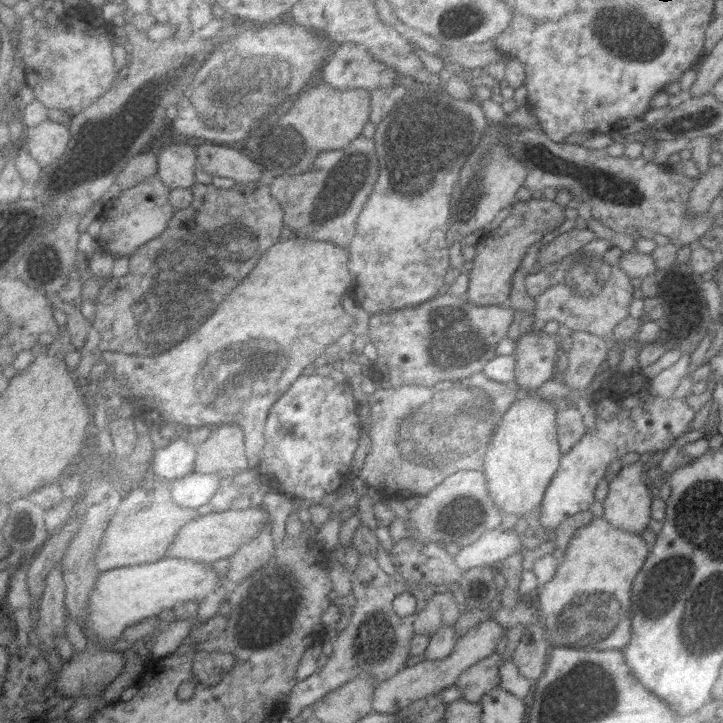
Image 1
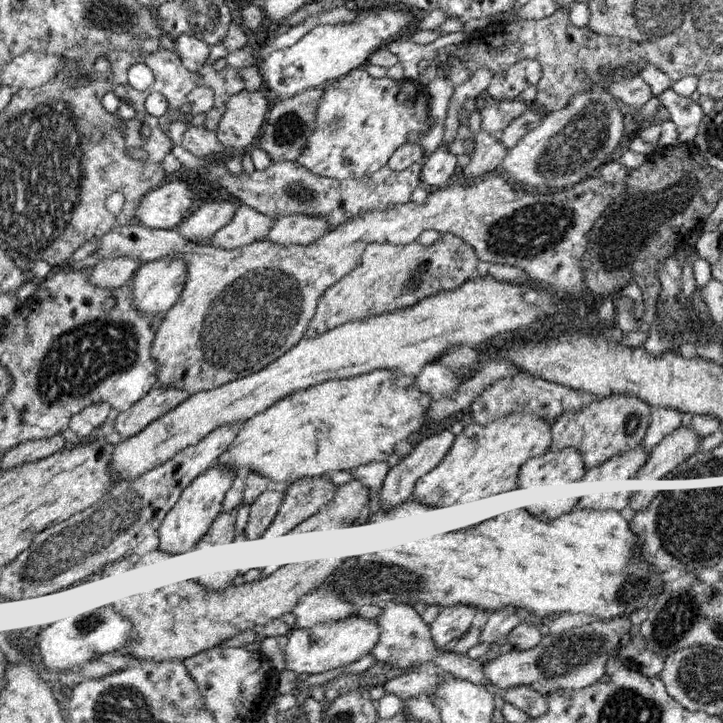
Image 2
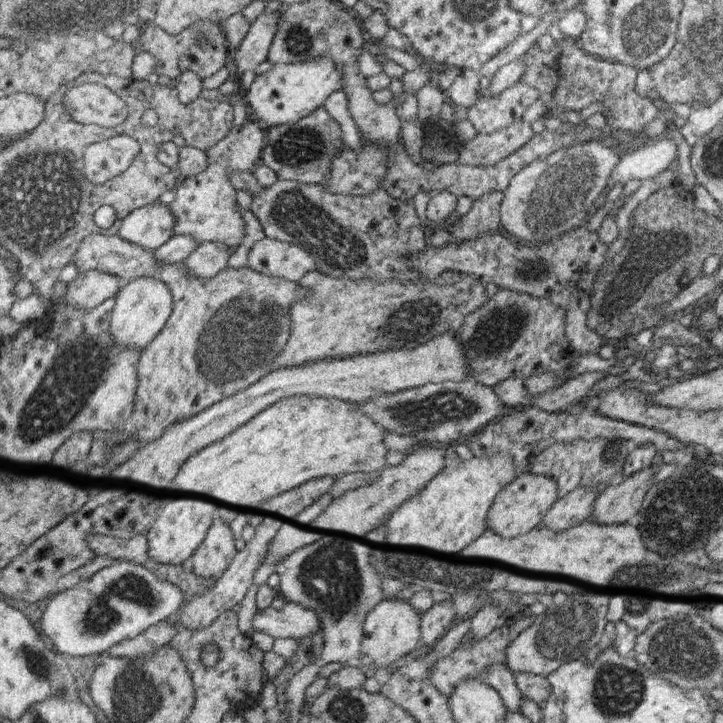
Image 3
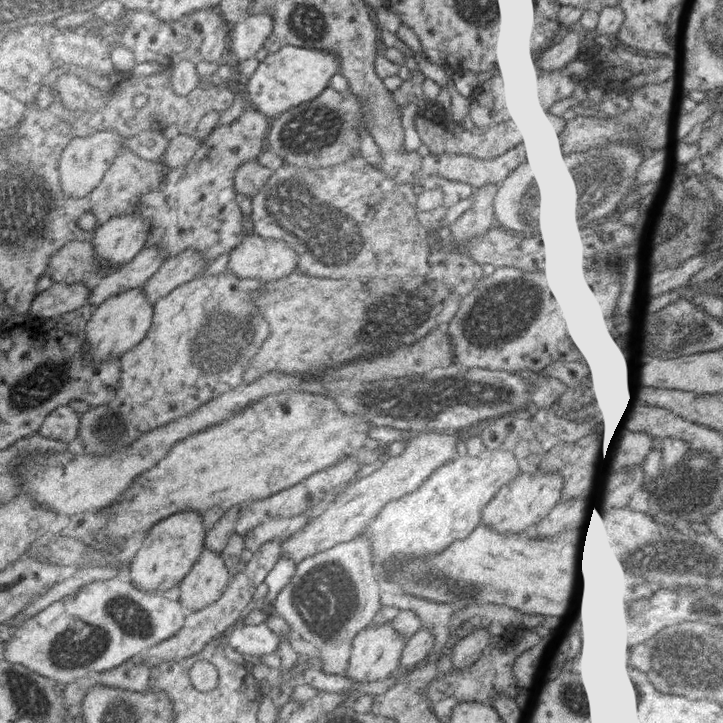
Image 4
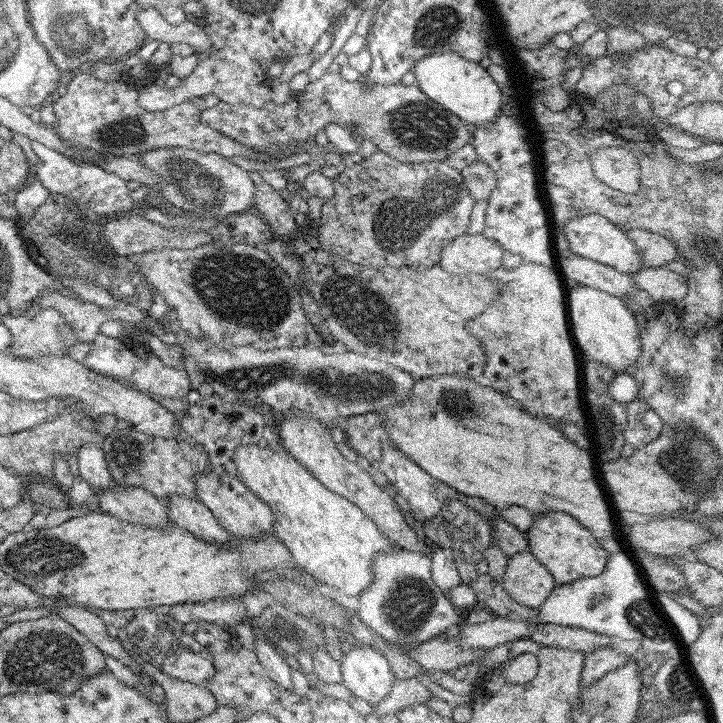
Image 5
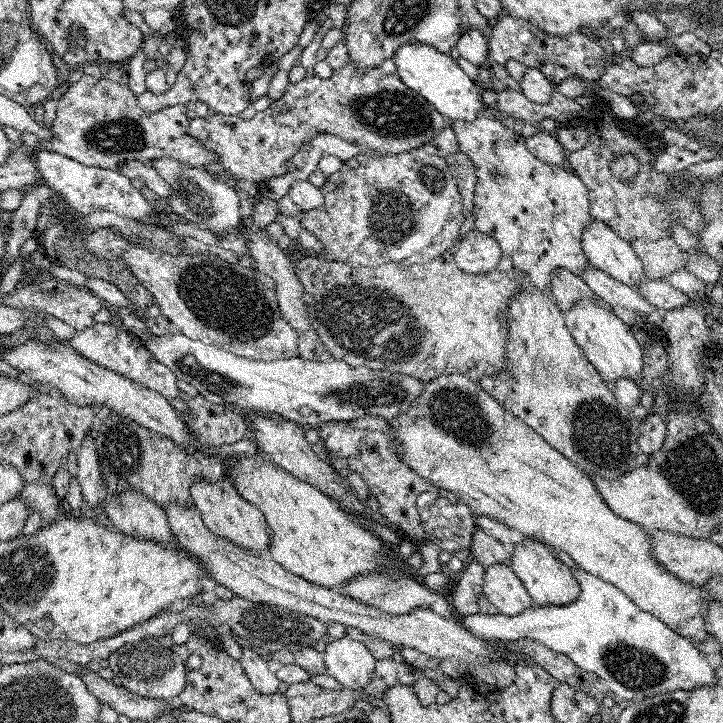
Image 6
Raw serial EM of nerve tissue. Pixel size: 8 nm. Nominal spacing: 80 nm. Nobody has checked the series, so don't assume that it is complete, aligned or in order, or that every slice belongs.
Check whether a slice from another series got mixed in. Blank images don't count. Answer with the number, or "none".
1

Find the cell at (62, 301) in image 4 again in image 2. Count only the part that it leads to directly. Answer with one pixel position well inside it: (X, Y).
(112, 274)

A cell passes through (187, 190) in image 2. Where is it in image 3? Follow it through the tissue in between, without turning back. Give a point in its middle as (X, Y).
(152, 227)

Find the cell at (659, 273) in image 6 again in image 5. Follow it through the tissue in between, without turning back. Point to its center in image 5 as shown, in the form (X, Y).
(654, 251)

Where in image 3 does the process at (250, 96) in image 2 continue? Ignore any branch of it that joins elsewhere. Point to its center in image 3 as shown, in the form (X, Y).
(206, 207)

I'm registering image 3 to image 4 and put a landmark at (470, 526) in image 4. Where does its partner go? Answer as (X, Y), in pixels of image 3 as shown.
(466, 542)

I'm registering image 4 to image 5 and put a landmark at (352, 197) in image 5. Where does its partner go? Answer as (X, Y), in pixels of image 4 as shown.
(387, 210)

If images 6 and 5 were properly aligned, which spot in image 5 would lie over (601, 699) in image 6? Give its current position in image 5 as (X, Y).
(632, 658)

